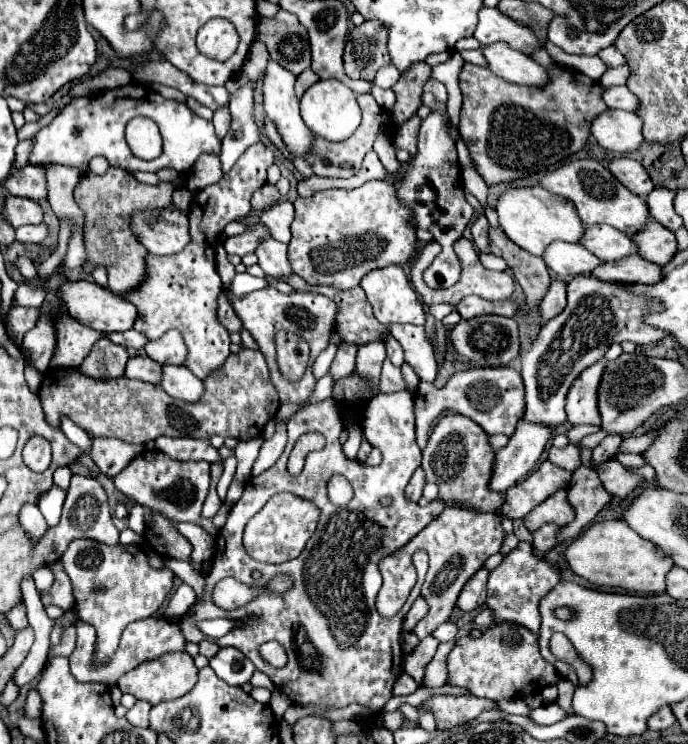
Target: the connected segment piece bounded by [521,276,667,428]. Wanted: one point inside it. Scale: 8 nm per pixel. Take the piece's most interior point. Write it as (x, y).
(597, 313)

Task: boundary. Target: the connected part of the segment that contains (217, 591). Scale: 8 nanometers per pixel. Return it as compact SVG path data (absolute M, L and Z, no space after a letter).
M225 578L213 586L211 596L213 596L215 606L219 606L223 610L233 610L233 608L247 604L247 600L251 600L251 596L255 596L255 592L253 592L253 588L247 588L245 584L237 582L235 578Z

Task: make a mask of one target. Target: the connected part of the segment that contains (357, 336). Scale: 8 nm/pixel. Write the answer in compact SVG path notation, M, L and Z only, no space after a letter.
M295 274L277 280L290 284L299 292L319 292L335 300L339 304L337 332L341 326L341 342L345 344L367 344L371 340L379 340L381 332L385 332L379 320L375 320L371 304L361 286L355 286L351 290L339 290L333 286L307 286L307 282L297 278Z

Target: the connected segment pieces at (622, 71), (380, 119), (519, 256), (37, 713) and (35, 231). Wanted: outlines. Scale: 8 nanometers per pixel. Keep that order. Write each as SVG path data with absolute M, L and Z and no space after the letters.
M619 66L619 68L609 68L603 76L601 76L601 84L605 86L605 88L609 88L609 86L623 86L623 84L627 84L627 80L629 80L629 68L627 66Z
M361 94L357 98L357 102L359 102L359 106L363 110L363 122L361 122L361 126L357 128L357 132L351 138L347 138L343 142L329 142L329 140L325 140L321 136L315 136L315 140L311 144L311 150L305 156L305 160L311 164L311 168L313 168L313 172L317 176L327 176L327 178L351 178L351 176L355 176L355 172L359 172L359 168L361 168L361 162L363 162L365 154L373 150L373 142L377 140L377 136L383 134L383 136L391 138L393 120L391 120L389 112L383 110L375 102L375 98L371 94Z
M499 226L489 228L489 238L491 238L491 252L505 258L509 270L513 272L515 280L521 284L527 296L527 304L535 306L537 302L541 302L551 284L551 276L547 272L543 258L533 256L523 248L519 248L505 236L505 232Z
M29 690L29 694L27 694L25 716L27 718L35 718L35 720L41 718L41 698L39 698L39 694L35 690Z
M39 224L39 226L19 226L17 228L17 240L19 242L35 242L39 244L41 240L45 240L47 236L47 226Z

